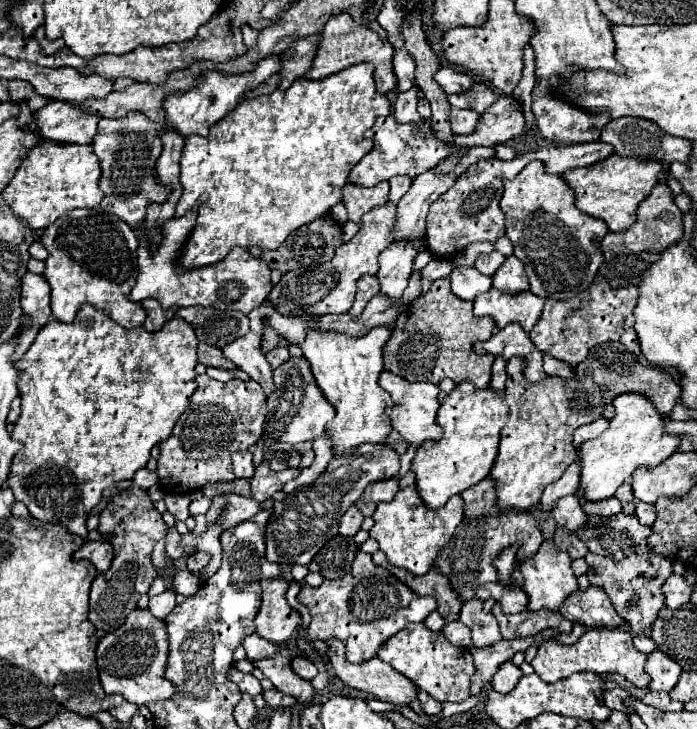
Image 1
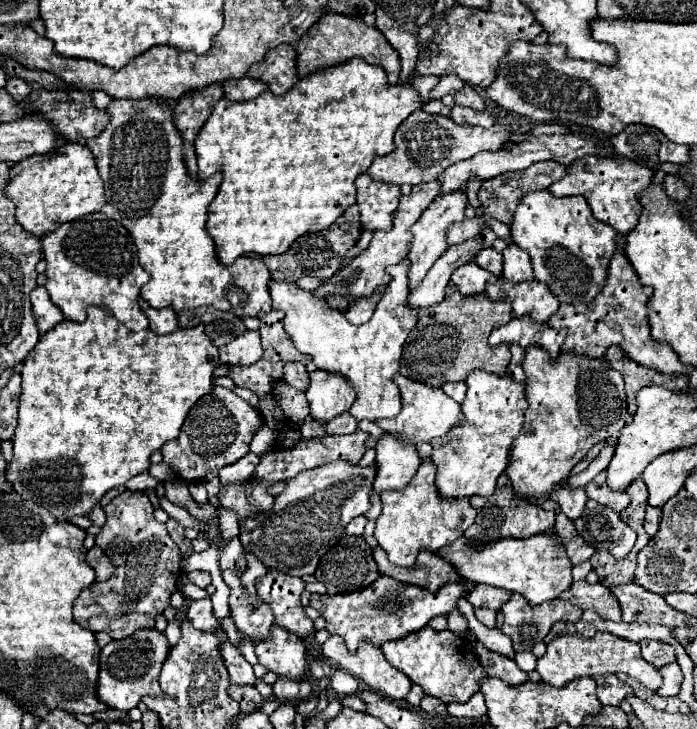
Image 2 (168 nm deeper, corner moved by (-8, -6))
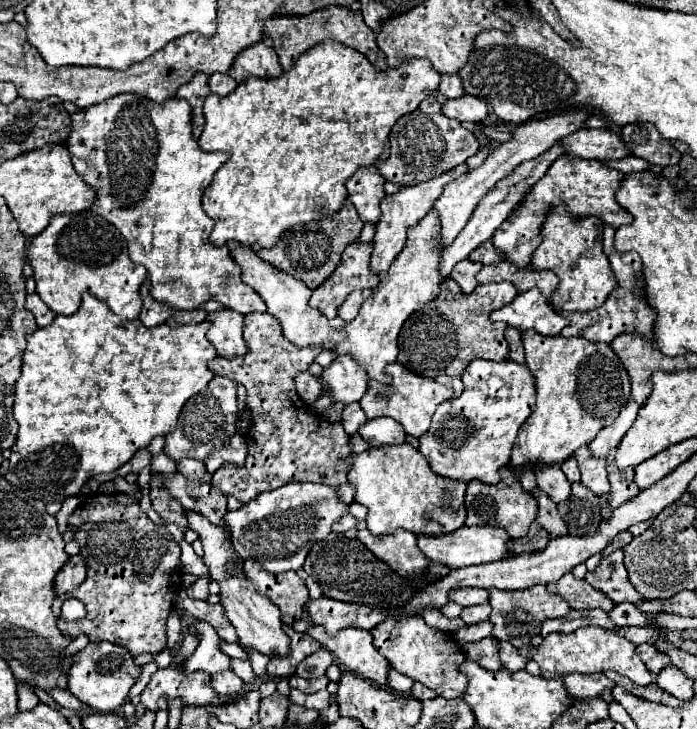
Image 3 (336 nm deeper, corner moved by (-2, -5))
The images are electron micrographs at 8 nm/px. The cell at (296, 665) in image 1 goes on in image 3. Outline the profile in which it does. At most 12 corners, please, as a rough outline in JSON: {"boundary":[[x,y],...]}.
{"boundary":[[316,651],[298,665],[304,679],[322,677],[332,665],[332,653]]}

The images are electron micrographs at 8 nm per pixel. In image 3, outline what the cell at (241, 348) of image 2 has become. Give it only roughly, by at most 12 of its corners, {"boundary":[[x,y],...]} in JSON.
{"boundary":[[232,309],[206,315],[208,341],[222,357],[246,353],[244,317]]}

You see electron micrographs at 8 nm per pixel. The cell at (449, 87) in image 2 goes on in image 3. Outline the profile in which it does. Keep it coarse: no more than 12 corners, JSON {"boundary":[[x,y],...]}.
{"boundary":[[332,39],[204,101],[214,245],[272,247],[438,87]]}

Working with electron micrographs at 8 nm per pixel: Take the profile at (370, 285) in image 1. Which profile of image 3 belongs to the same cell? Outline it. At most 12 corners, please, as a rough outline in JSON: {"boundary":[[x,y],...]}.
{"boundary":[[354,289],[338,307],[338,317],[352,321],[372,289]]}

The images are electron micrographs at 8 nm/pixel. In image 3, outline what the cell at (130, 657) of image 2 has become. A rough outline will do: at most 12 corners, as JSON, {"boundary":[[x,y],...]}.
{"boundary":[[88,643],[68,691],[94,711],[124,705],[140,667],[112,643]]}

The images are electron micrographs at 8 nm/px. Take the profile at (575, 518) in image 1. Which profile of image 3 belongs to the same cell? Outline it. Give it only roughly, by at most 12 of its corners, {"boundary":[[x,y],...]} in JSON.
{"boundary":[[560,465],[534,469],[538,487],[560,503],[570,497],[570,481]]}

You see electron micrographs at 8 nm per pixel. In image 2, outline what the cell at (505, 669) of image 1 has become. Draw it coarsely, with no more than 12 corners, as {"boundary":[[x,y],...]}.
{"boundary":[[476,644],[476,656],[488,676],[520,686],[528,674],[514,660],[484,650]]}

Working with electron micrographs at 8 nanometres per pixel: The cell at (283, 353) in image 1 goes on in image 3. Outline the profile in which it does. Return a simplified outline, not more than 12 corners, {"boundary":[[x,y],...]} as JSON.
{"boundary":[[308,371],[298,375],[298,395],[306,405],[322,395],[322,385]]}

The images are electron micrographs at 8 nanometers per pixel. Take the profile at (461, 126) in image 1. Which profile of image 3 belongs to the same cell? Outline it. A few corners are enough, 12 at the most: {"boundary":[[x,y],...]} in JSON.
{"boundary":[[472,95],[450,99],[442,113],[458,121],[484,121],[488,107]]}

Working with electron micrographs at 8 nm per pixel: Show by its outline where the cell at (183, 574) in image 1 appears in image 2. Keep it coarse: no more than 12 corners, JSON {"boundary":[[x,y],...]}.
{"boundary":[[248,452],[236,464],[220,468],[220,492],[228,484],[250,480],[258,456]]}

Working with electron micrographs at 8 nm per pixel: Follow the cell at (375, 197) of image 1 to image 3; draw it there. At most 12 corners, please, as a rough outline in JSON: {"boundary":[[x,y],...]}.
{"boundary":[[374,165],[346,181],[348,199],[364,223],[378,223],[386,179]]}

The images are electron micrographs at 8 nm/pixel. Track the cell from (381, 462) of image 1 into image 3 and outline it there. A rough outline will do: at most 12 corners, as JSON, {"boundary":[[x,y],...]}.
{"boundary":[[288,483],[222,521],[270,573],[298,571],[348,505]]}

